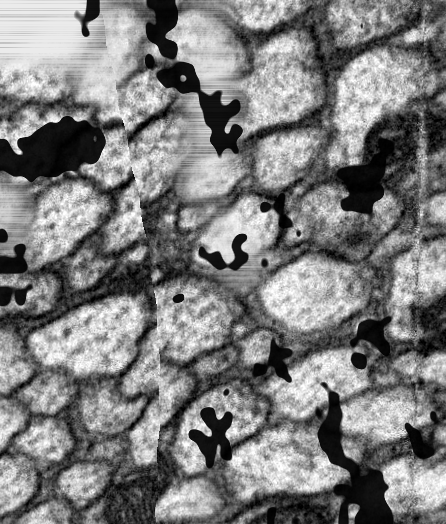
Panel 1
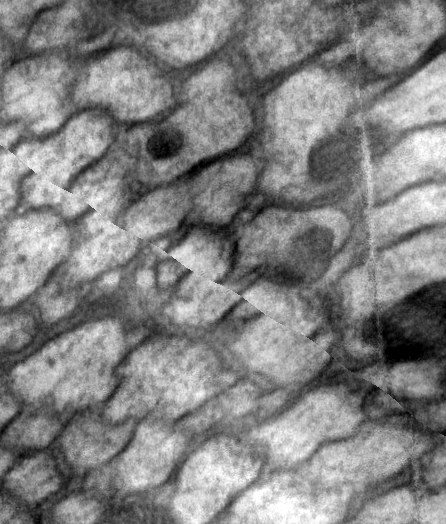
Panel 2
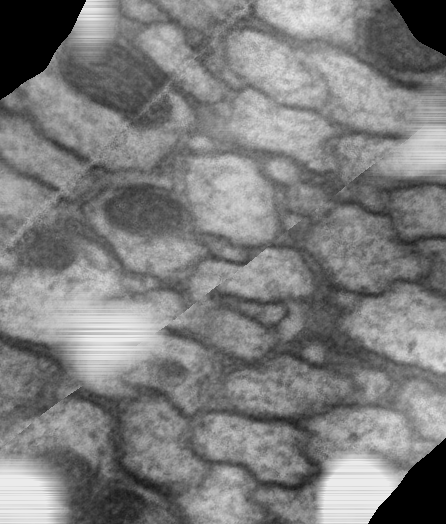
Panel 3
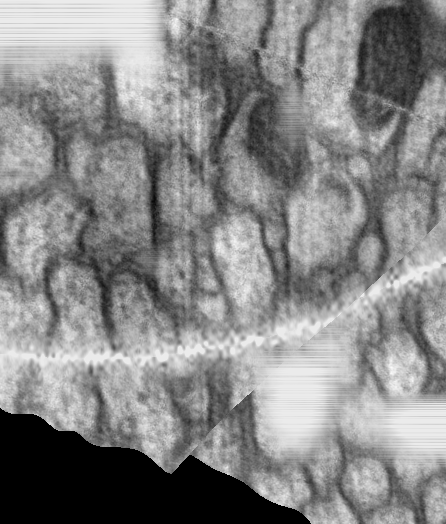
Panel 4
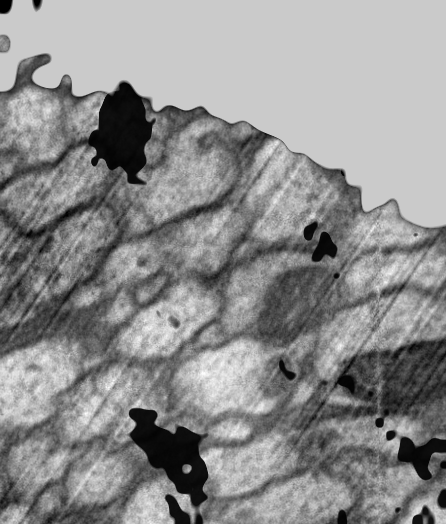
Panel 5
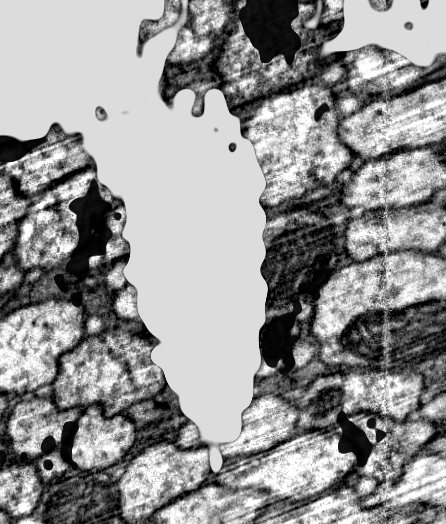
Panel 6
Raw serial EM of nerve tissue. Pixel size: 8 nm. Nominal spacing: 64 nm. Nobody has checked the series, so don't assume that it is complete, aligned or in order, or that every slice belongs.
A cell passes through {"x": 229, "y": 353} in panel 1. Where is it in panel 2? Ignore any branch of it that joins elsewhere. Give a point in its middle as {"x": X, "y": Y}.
{"x": 208, "y": 416}

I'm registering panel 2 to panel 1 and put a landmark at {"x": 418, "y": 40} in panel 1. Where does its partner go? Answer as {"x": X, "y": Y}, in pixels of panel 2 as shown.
{"x": 350, "y": 53}

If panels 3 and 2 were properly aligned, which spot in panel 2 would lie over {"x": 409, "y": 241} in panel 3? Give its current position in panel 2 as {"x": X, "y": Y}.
{"x": 133, "y": 429}

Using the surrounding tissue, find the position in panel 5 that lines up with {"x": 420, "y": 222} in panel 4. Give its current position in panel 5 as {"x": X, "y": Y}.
{"x": 281, "y": 464}

